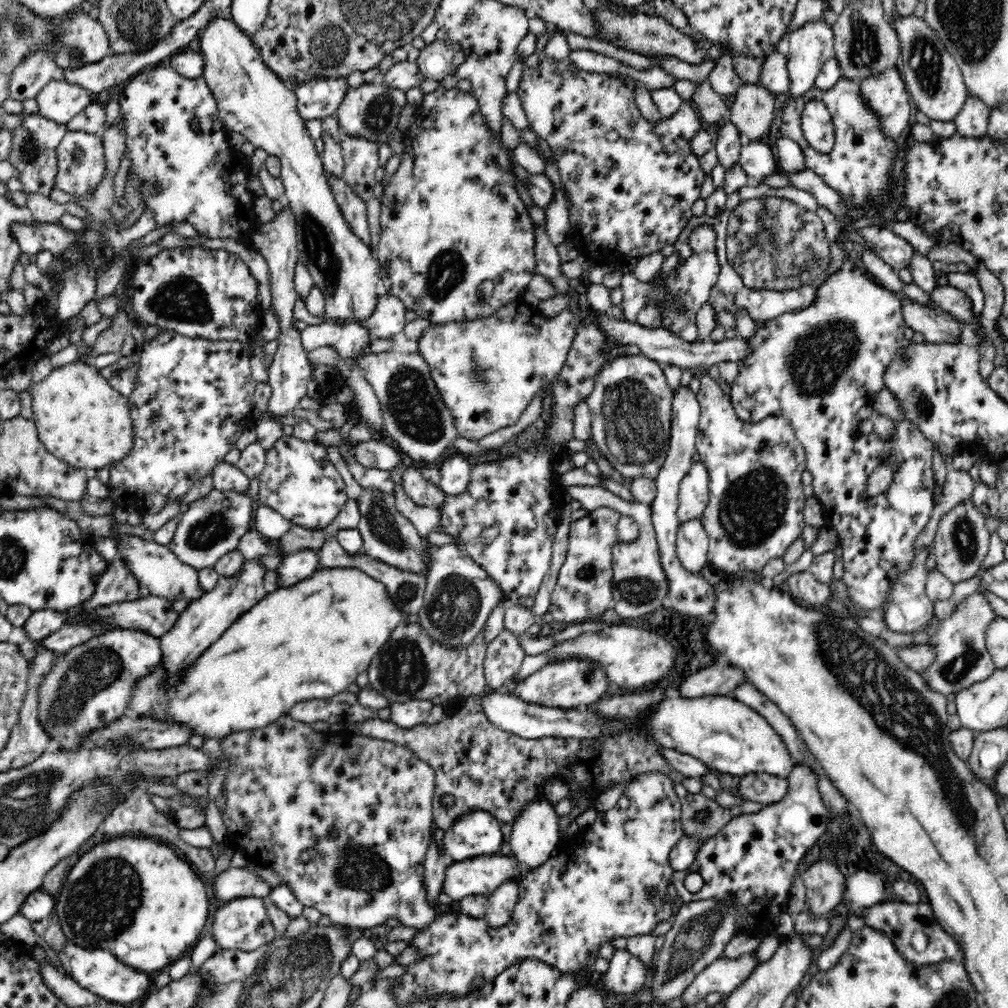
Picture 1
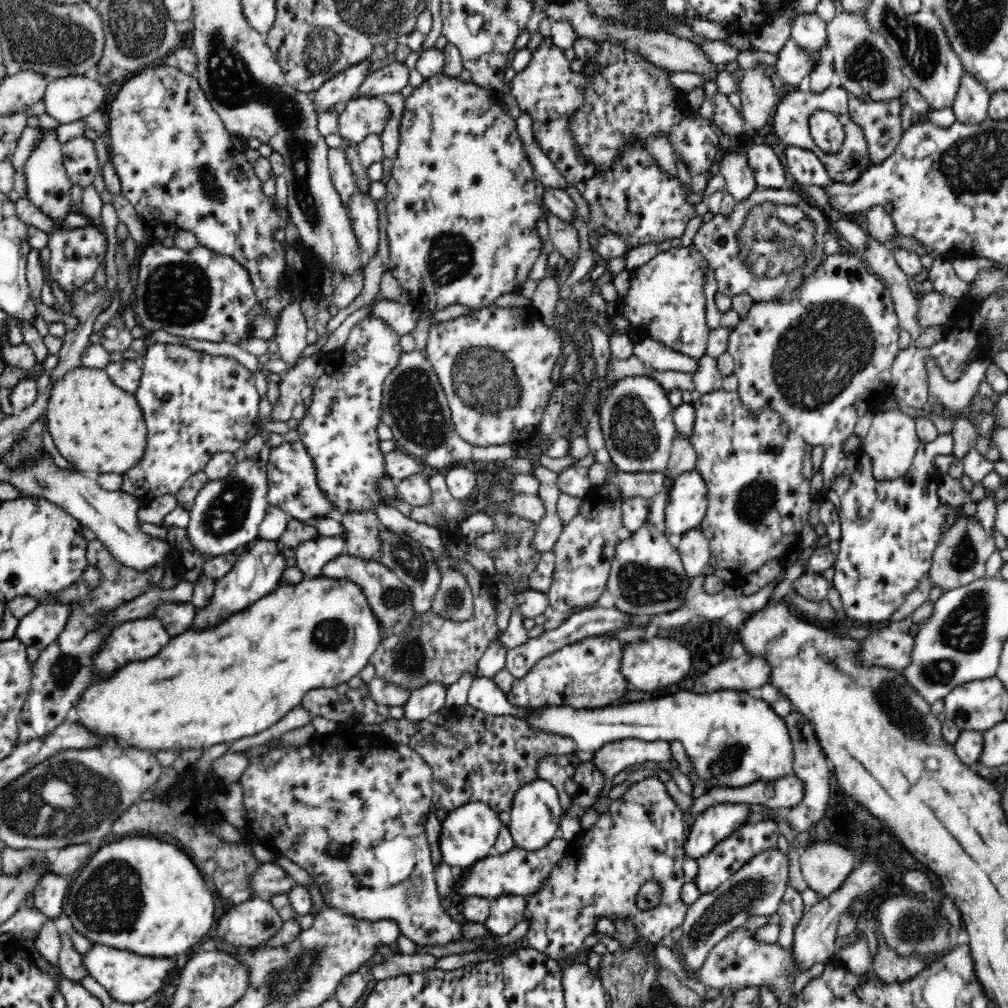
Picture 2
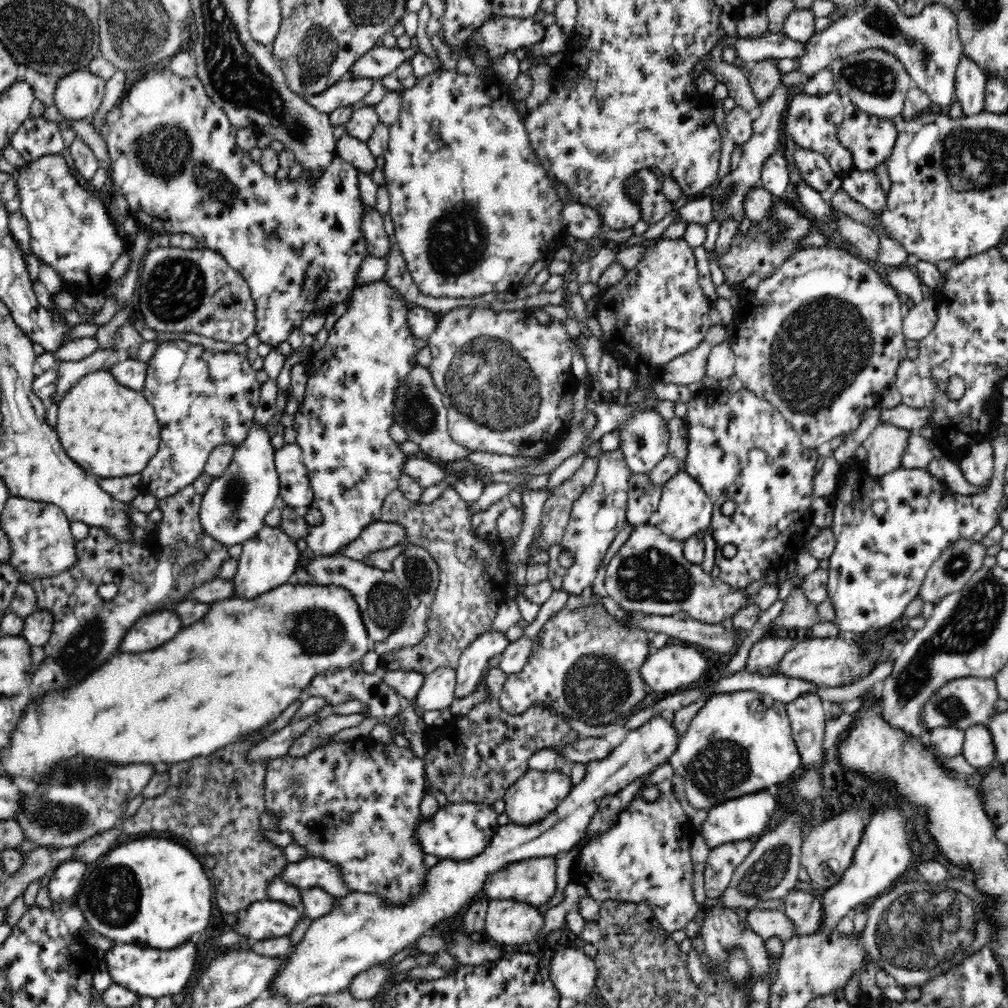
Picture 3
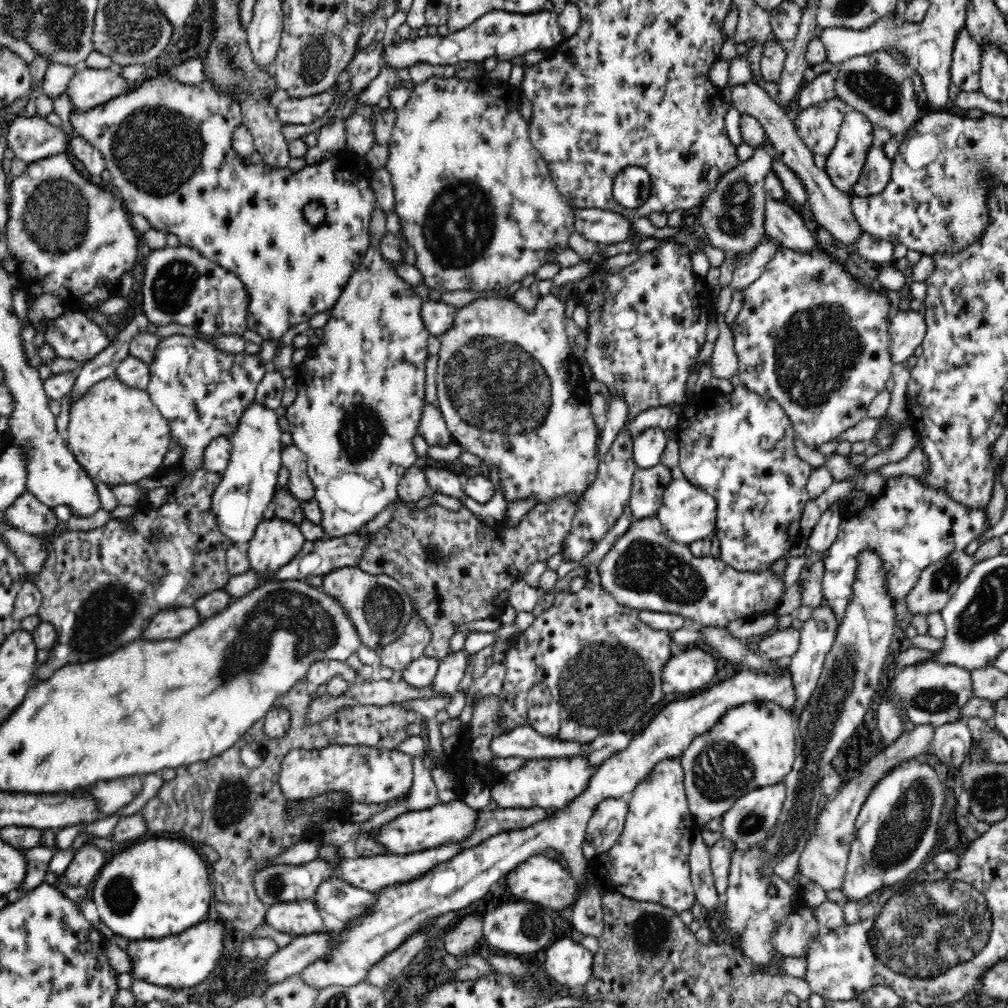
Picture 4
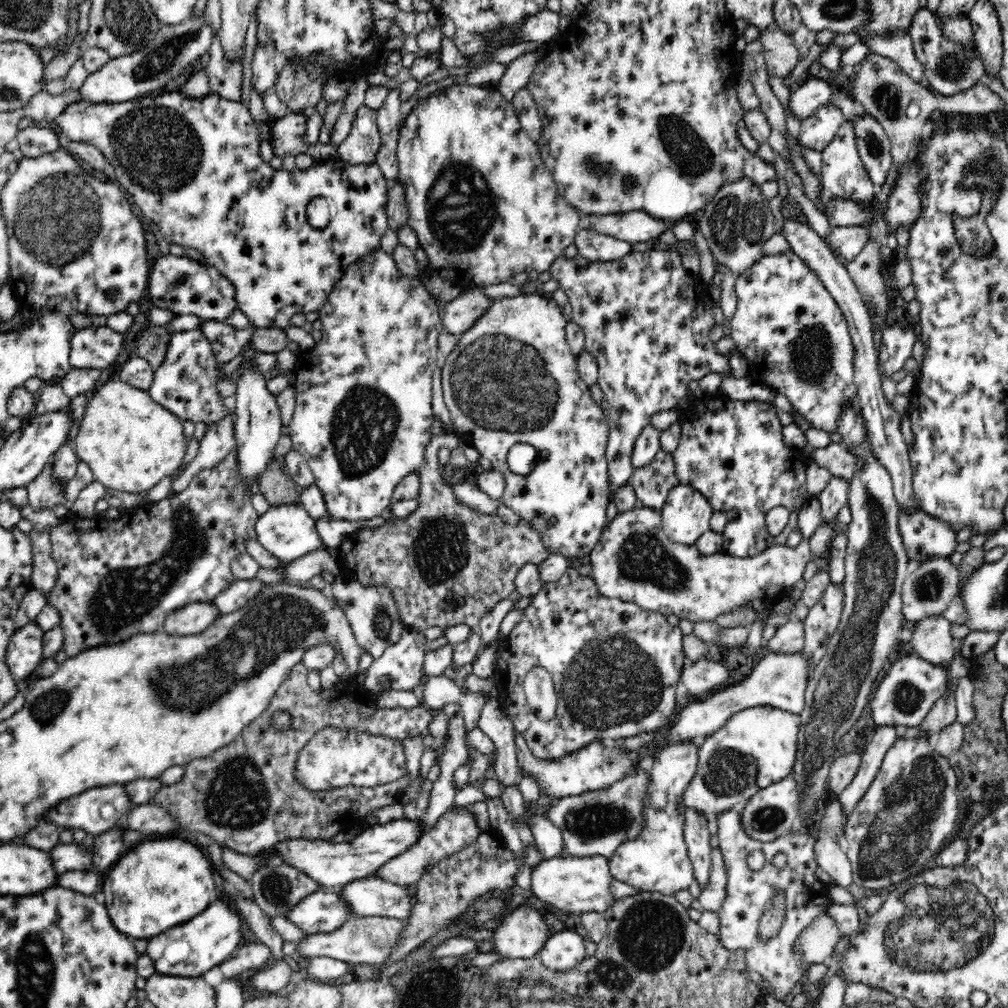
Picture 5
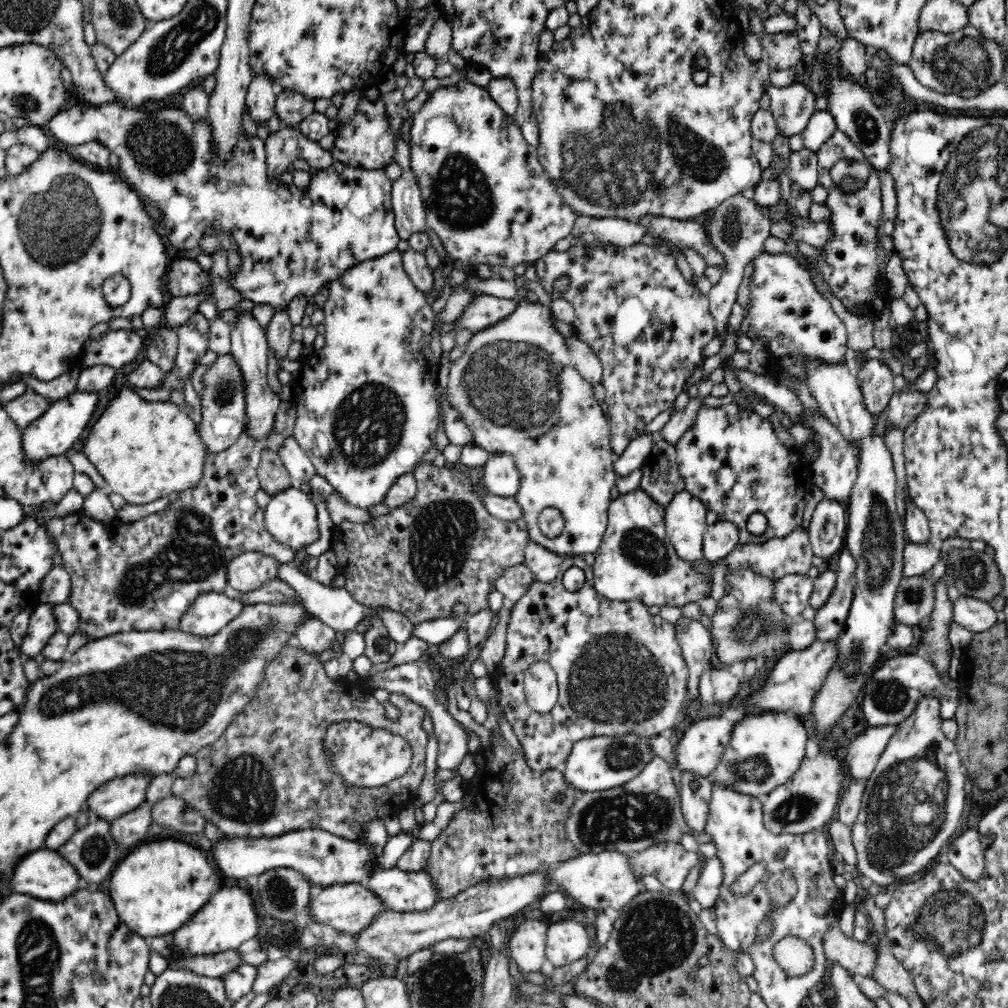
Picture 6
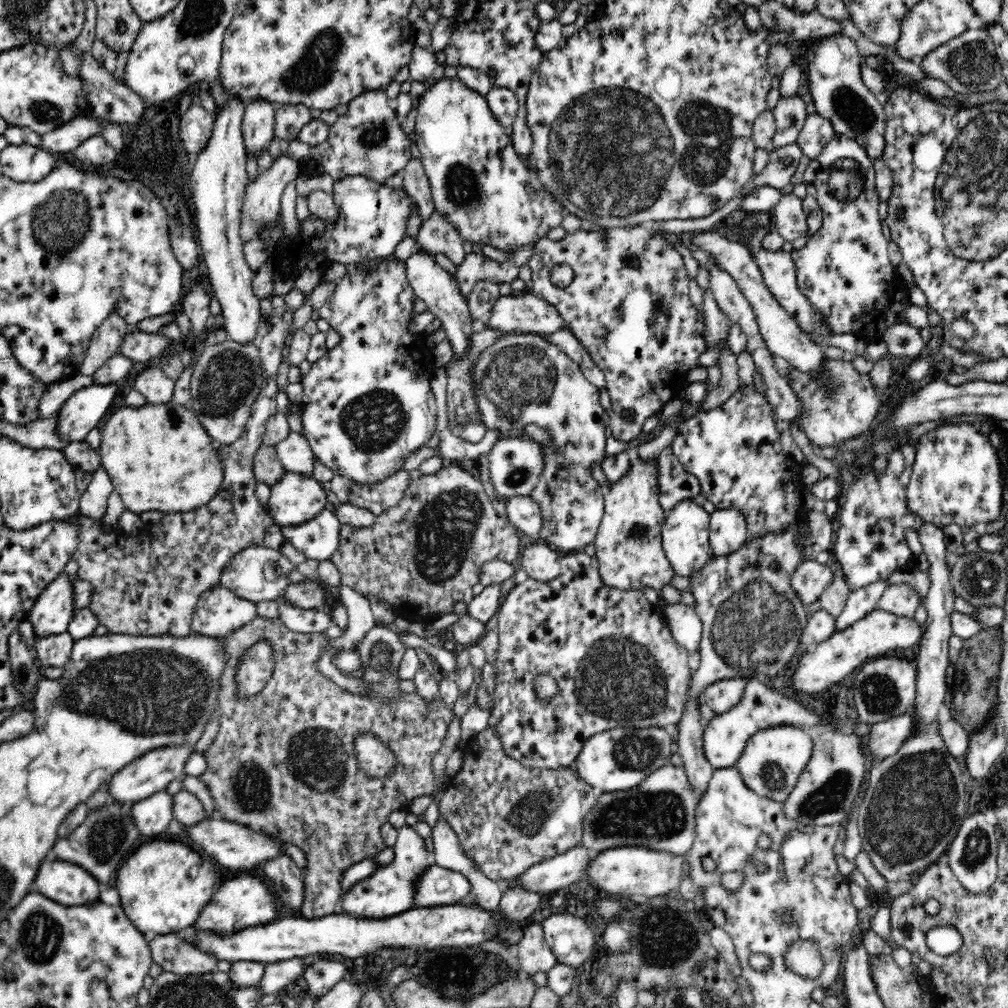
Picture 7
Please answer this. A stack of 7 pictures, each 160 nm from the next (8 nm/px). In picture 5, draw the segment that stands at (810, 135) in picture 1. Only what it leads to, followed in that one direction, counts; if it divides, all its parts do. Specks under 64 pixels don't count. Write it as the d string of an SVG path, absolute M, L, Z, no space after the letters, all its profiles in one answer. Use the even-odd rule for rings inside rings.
M844 121L836 133L835 139L828 143L822 151L821 182L823 190L829 194L830 198L840 197L842 199L853 199L870 204L872 196L877 191L876 186L870 180L868 171L865 170L859 148L856 142L855 126L853 121Z

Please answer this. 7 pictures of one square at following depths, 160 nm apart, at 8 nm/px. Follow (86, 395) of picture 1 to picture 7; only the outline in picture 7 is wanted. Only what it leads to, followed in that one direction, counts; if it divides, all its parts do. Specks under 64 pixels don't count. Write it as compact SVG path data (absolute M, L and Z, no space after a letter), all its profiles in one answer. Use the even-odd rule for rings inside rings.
M175 401L154 405L146 403L141 408L125 405L111 414L100 432L102 440L96 450L100 453L101 466L108 473L114 491L120 494L125 510L138 515L153 510L188 512L206 505L218 493L220 480L224 478L218 447L208 437L195 413Z

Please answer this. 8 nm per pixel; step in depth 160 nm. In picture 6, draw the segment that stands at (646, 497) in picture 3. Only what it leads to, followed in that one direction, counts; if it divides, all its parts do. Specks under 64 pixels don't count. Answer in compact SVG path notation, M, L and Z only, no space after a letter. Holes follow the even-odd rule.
M657 436L641 468L640 490L664 508L678 492L685 490L676 460L675 446Z

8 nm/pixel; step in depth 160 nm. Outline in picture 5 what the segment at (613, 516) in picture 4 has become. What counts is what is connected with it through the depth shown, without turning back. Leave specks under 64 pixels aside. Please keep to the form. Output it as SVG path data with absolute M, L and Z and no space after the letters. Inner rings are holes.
M674 249L631 252L618 260L608 262L589 261L579 254L574 259L559 256L549 268L552 279L559 282L572 307L572 321L582 327L585 350L594 356L599 369L597 385L604 392L606 414L609 421L609 438L606 446L608 463L609 501L613 491L629 484L634 472L631 461L633 448L642 433L650 425L656 412L681 409L679 405L688 399L696 399L698 392L689 390L691 380L700 380L716 372L731 377L729 357L716 353L708 336L714 324L712 300L708 284L684 268L680 255Z

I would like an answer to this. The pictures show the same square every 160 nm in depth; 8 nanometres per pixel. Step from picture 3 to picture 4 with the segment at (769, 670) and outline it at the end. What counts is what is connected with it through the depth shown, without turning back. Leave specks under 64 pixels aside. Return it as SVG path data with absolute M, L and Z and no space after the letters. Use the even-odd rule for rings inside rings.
M793 627L779 630L770 628L770 634L760 638L758 654L762 651L770 660L790 660L800 646L801 633Z

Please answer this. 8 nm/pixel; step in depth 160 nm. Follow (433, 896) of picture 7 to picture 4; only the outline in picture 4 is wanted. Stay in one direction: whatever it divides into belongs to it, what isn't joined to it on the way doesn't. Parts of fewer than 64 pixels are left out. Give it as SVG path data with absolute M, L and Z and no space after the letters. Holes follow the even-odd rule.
M334 879L323 881L312 897L312 902L316 904L321 916L324 913L332 915L346 924L351 923L357 917L363 916L364 912L367 912L367 909L370 909L376 903L373 892L353 888L350 884L345 884L342 880Z

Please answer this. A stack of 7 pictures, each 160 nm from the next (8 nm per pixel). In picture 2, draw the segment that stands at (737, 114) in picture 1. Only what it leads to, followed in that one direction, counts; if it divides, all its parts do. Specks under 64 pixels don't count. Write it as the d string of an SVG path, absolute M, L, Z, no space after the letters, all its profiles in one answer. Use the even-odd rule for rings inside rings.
M762 69L747 70L739 82L737 91L740 95L739 110L744 124L748 123L753 132L758 132L770 122L768 118L775 112L778 103L776 100L781 93L774 90L770 77Z

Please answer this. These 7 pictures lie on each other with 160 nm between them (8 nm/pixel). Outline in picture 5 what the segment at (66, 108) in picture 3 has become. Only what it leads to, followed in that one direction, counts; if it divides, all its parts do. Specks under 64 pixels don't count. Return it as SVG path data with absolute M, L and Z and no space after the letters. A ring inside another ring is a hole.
M189 17L178 26L162 25L162 30L146 48L129 55L111 58L102 68L90 72L79 88L82 101L92 104L120 103L147 96L151 92L162 91L168 80L178 76L188 64L194 64L202 56L206 57L212 42L212 33L202 17Z

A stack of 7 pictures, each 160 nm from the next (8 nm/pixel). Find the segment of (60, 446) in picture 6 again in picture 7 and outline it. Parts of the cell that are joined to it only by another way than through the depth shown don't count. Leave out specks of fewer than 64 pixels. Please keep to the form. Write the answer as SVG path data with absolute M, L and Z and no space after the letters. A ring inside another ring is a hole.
M93 384L74 392L55 413L59 440L85 441L89 432L108 414L116 391L116 384Z

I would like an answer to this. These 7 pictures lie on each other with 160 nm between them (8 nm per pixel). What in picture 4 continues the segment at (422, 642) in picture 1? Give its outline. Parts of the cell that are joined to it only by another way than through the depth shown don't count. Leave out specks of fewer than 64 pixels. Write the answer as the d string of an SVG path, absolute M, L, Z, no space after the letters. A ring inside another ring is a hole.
M612 397L607 408L607 422L596 445L596 455L601 459L614 444L619 432L628 422L628 403L624 397ZM565 495L548 503L538 503L518 526L511 527L503 522L485 525L465 507L458 512L437 504L411 510L400 497L397 496L396 500L396 511L391 520L374 533L373 541L364 549L357 566L370 574L386 574L402 584L412 599L413 608L417 608L419 617L423 618L431 632L430 643L422 655L438 662L454 652L450 648L450 640L458 634L459 626L496 616L508 605L508 588L523 578L531 564L544 563L550 556L562 551L577 502L574 495Z

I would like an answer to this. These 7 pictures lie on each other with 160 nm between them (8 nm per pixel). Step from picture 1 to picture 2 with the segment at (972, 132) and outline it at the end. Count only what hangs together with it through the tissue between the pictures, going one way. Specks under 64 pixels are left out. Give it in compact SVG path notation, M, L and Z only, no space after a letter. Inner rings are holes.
M964 73L952 106L956 120L960 124L980 124L988 117L991 94L986 87L974 79L970 73Z

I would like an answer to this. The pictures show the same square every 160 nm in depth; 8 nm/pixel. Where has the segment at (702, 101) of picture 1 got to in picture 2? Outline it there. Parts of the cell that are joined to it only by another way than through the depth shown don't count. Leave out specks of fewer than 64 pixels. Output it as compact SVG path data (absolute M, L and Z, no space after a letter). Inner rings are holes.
M717 90L707 99L710 100L713 108L713 114L709 119L711 124L718 126L725 135L736 136L743 133L744 119L740 110L730 104L727 95Z

